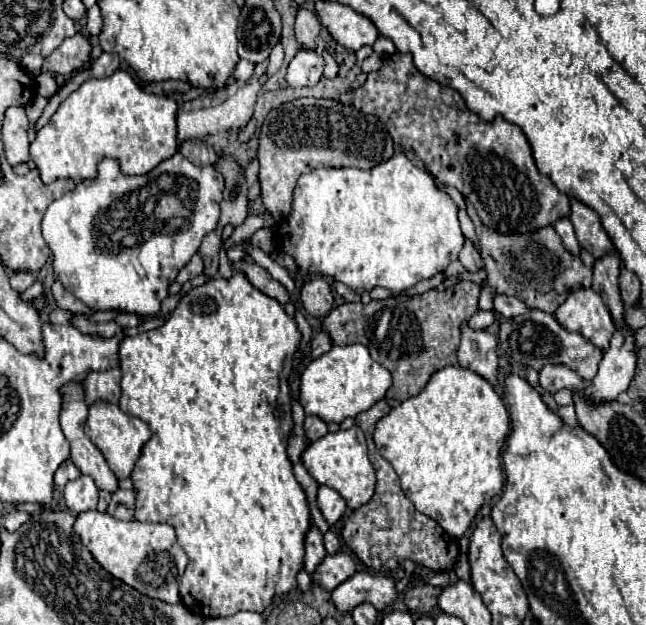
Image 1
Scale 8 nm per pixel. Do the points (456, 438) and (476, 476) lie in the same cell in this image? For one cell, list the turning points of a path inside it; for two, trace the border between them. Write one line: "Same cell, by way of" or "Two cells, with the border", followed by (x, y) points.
Same cell, by way of (480, 472)

